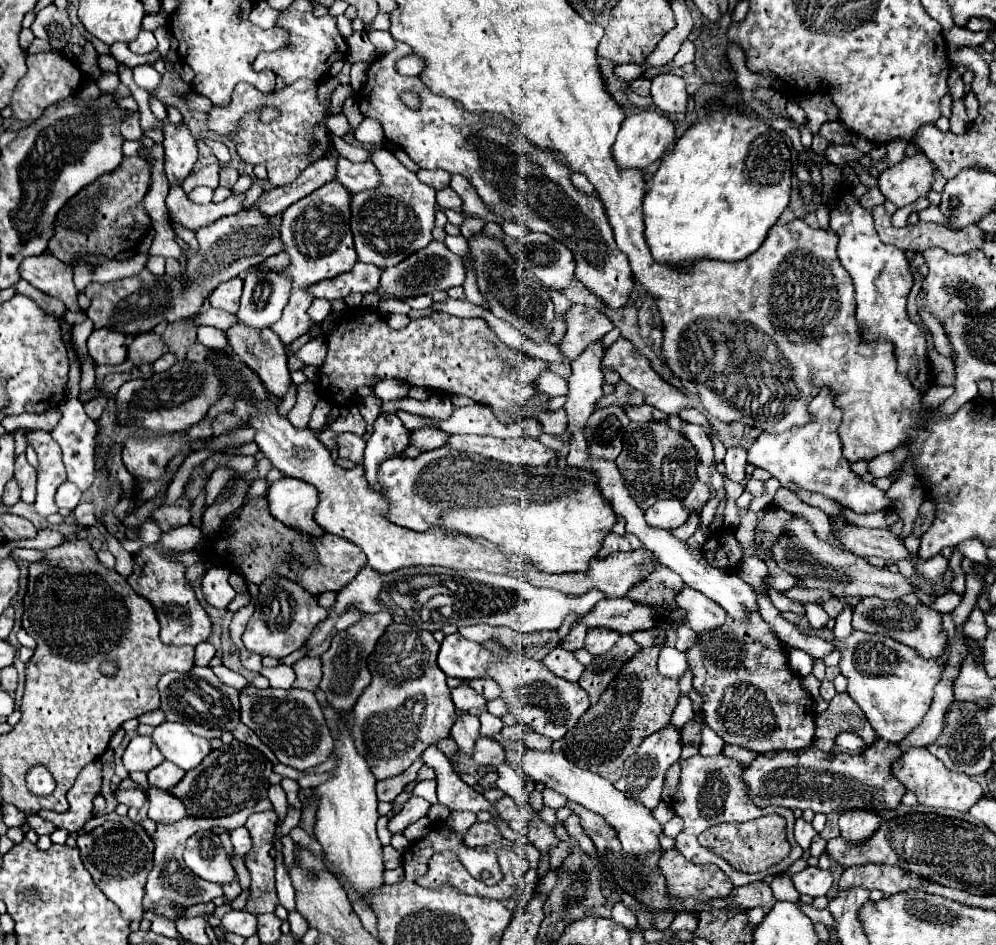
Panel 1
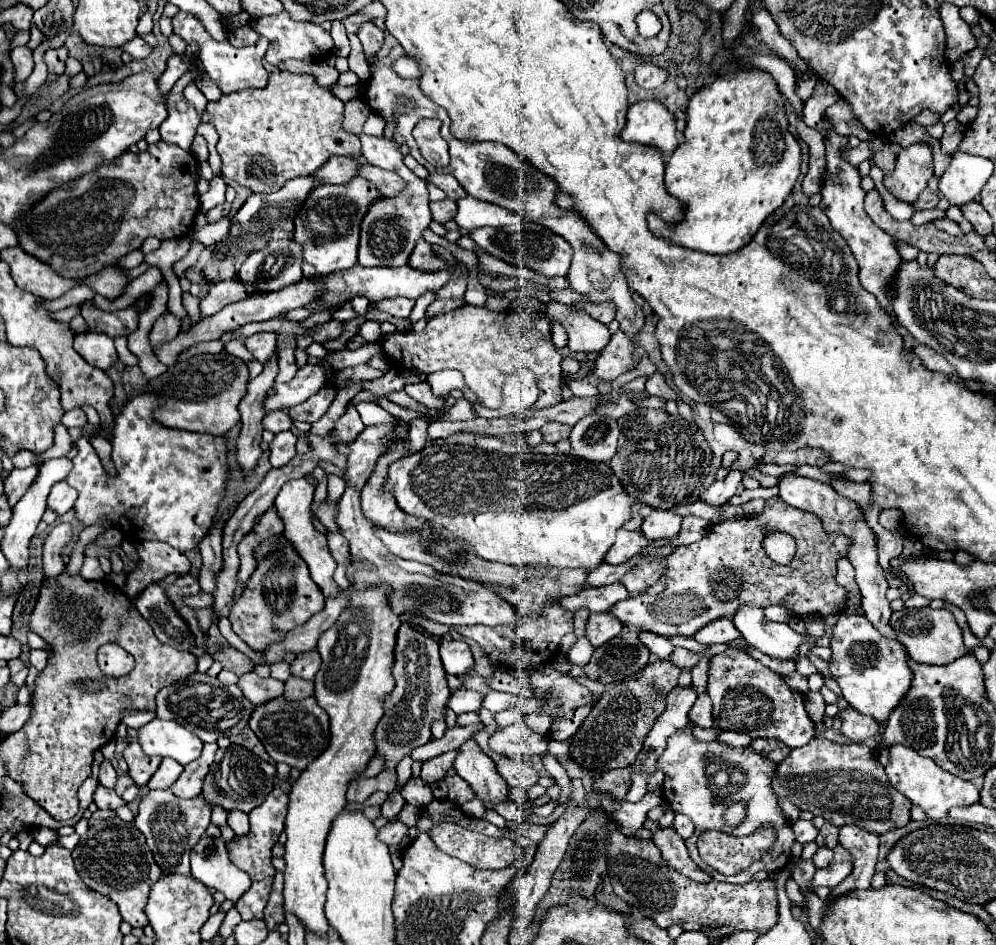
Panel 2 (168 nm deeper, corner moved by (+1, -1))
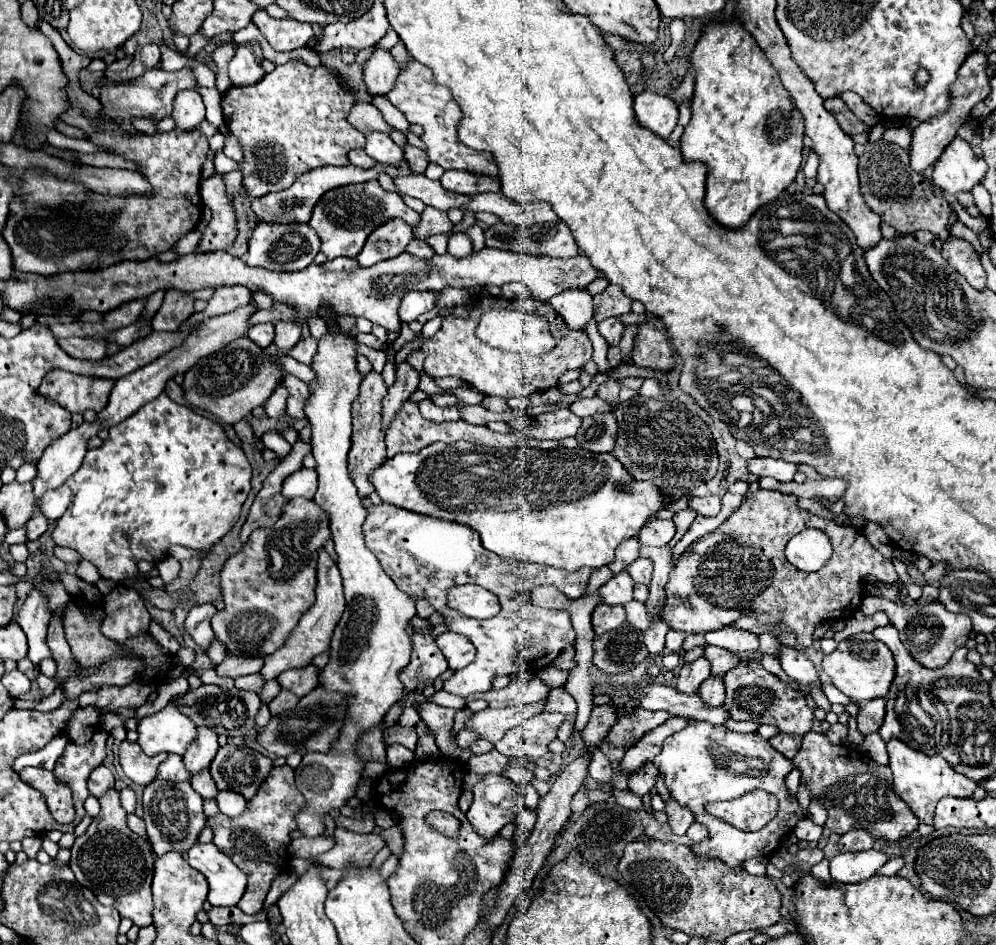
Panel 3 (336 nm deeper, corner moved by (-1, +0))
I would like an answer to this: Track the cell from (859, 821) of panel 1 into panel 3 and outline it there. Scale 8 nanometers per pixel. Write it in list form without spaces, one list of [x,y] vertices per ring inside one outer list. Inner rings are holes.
[[[849,830],[839,840],[839,848],[843,852],[863,852],[863,850],[871,850],[873,844],[875,844],[875,840],[865,830]]]

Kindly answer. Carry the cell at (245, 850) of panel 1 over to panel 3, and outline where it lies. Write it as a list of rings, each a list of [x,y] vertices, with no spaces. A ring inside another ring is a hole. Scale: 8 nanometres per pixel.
[[[219,792],[217,796],[217,806],[219,810],[229,816],[229,818],[235,818],[235,816],[241,816],[245,812],[245,806],[247,806],[247,800],[243,800],[243,796],[239,796],[237,792]]]

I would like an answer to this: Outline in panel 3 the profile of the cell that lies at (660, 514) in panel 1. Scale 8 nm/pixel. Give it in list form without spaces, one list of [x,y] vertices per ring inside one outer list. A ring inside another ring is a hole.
[[[649,520],[641,532],[639,532],[639,542],[643,546],[665,546],[671,542],[675,536],[675,524],[673,520]]]

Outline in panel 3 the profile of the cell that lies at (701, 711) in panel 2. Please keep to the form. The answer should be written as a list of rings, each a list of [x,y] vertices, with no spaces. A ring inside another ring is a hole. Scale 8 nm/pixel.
[[[709,676],[701,688],[699,688],[699,696],[701,700],[711,706],[711,708],[719,708],[723,704],[723,676]]]

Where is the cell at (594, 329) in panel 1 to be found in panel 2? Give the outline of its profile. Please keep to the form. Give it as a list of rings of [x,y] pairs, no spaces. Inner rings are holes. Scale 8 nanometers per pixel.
[[[607,301],[607,303],[579,303],[575,307],[587,311],[593,319],[597,319],[597,321],[601,321],[605,325],[609,325],[615,319],[615,311],[617,311],[613,301]]]

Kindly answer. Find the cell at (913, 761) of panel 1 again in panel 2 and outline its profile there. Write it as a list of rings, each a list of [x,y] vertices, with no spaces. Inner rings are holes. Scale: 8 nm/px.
[[[905,745],[889,747],[889,763],[885,767],[885,773],[889,777],[889,783],[913,805],[921,807],[929,819],[941,819],[951,807],[967,807],[979,801],[979,789],[971,781],[963,781],[949,771],[943,771],[939,765],[935,765],[933,759],[921,757],[917,751]]]

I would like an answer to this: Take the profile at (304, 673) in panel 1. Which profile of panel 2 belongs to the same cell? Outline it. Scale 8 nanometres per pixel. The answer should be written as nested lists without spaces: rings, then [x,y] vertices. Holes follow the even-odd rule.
[[[289,677],[285,681],[283,697],[287,701],[301,701],[301,699],[311,697],[311,695],[313,695],[313,681],[305,681],[305,679],[299,679],[299,677]]]

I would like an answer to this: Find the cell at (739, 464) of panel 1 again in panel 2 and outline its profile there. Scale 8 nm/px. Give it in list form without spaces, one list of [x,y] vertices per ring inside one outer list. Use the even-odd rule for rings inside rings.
[[[739,471],[729,473],[723,481],[715,481],[713,485],[709,485],[709,489],[705,489],[699,495],[699,499],[709,503],[709,505],[713,505],[713,507],[725,505],[735,495],[735,489],[741,483],[741,477],[743,477],[743,473],[739,473]]]

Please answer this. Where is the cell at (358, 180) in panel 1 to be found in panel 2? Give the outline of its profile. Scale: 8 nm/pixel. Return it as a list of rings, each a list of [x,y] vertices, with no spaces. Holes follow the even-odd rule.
[[[361,165],[359,177],[365,177],[367,181],[371,181],[385,197],[397,197],[397,193],[401,193],[401,189],[405,189],[405,181],[401,181],[401,177],[397,177],[397,173],[377,169],[373,165]]]

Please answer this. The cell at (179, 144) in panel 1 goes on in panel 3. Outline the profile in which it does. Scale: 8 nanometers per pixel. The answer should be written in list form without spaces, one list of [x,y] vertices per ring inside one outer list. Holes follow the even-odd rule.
[[[179,90],[173,100],[171,118],[175,126],[183,132],[195,130],[205,120],[205,106],[195,90]]]

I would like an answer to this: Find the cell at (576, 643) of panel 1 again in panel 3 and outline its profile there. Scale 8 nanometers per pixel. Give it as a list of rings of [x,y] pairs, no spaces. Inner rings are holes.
[[[607,566],[593,570],[593,574],[591,574],[591,578],[589,578],[589,584],[587,584],[587,592],[585,592],[585,594],[591,594],[591,592],[599,590],[599,588],[609,580],[609,578],[613,578],[613,572],[611,572]]]

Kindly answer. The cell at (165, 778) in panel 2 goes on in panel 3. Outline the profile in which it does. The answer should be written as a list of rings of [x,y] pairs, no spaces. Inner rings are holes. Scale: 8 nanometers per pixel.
[[[169,754],[167,760],[159,766],[157,778],[167,780],[167,782],[183,782],[183,780],[187,780],[187,770],[183,768],[181,758],[175,756],[175,754]]]

